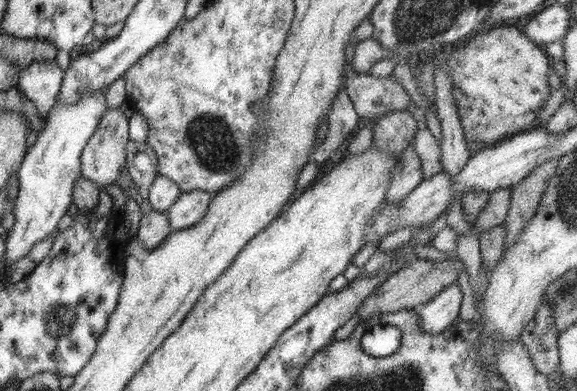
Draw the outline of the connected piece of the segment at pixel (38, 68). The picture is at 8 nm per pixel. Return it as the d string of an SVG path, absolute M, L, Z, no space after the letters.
M55 59L51 62L34 62L18 74L17 87L35 104L41 121L56 106L63 75Z

